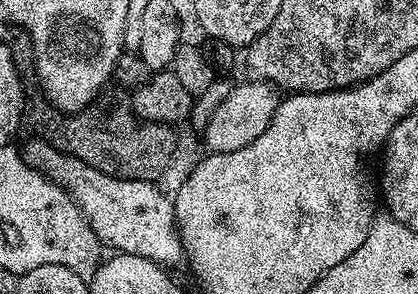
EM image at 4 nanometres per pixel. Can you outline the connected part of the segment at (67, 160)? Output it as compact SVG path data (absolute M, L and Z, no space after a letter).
M31 136L27 143L22 143L21 153L23 158L34 170L39 170L47 178L62 186L73 201L82 210L87 218L89 228L99 238L104 247L111 252L132 254L147 258L151 262L158 262L164 268L172 268L180 261L184 261L183 241L179 238L179 226L175 223L175 203L158 190L155 182L142 182L141 180L125 180L117 176L109 176L105 172L97 172L97 168L89 168L77 156L69 156L57 148L53 148L48 142L38 136Z

